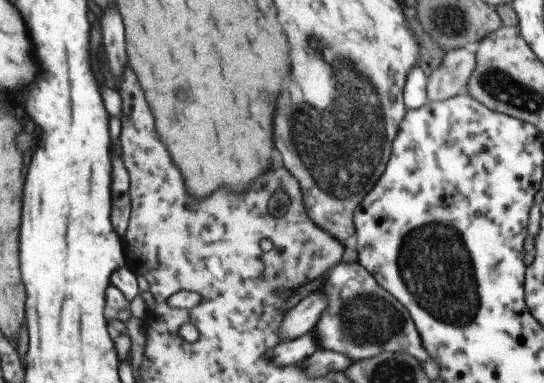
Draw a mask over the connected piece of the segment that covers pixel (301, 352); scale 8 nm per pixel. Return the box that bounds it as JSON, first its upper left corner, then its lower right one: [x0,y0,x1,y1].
[267,332,317,367]

